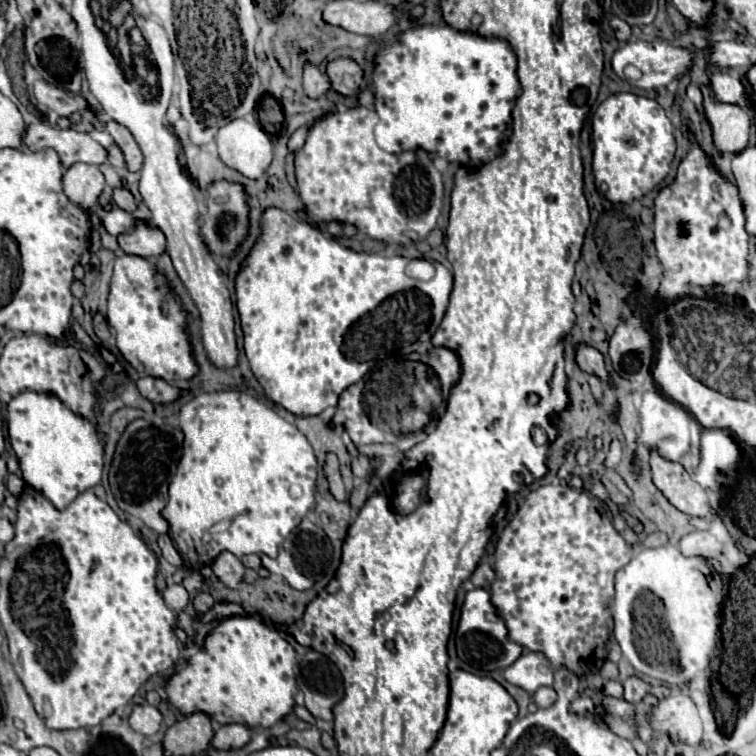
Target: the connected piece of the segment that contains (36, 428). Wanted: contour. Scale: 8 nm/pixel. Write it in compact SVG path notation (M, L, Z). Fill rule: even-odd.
M22 392L8 404L8 436L20 460L22 478L56 508L68 506L80 492L100 484L102 444L92 422L76 416L52 394Z

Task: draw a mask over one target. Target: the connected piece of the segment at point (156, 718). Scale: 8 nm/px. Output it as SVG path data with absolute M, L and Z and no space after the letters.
M144 702L144 704L140 704L140 706L134 706L128 722L130 722L130 726L132 726L136 732L140 732L140 734L144 734L144 736L152 736L152 734L156 734L156 732L160 730L160 726L162 726L162 714L160 714L158 708L154 708L154 706L150 706L150 704Z

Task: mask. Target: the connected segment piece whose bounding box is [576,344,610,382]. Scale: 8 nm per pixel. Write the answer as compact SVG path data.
M580 344L578 352L576 352L576 362L584 372L588 372L592 376L598 376L602 382L610 380L610 374L608 374L606 364L604 364L604 356L598 350Z

